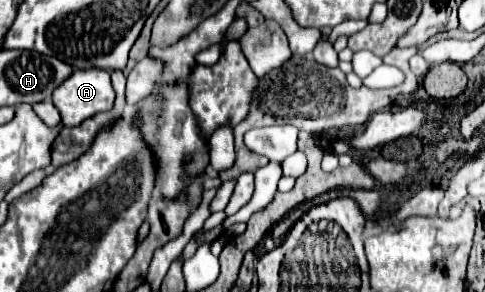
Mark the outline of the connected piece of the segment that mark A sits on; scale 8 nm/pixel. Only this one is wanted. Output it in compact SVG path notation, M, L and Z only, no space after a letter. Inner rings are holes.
M91 67L91 69L75 69L55 91L53 91L53 103L61 113L61 121L67 127L75 127L81 125L85 119L103 113L103 111L111 111L113 109L113 101L115 101L115 91L111 85L111 77L109 71L99 69L99 67Z

